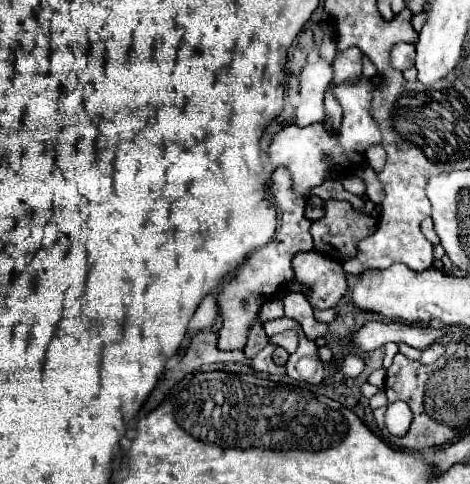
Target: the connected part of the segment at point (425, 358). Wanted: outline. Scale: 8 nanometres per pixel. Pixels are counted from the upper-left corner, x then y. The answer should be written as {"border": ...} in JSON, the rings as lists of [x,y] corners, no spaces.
{"border":[[[432,343],[428,349],[422,351],[420,361],[422,361],[422,363],[434,363],[442,353],[444,353],[444,345],[440,345],[440,343]]]}

